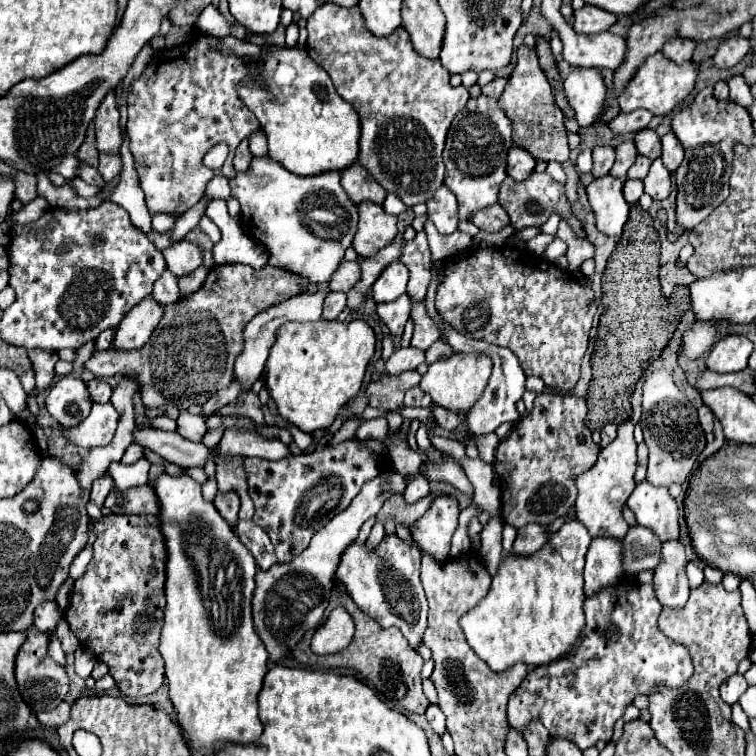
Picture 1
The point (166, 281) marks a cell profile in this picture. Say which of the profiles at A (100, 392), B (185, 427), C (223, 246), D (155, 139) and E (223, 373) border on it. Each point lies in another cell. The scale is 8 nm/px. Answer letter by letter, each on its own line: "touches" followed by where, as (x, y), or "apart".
A: apart
B: apart
C: apart
D: apart
E: touches (170, 303)

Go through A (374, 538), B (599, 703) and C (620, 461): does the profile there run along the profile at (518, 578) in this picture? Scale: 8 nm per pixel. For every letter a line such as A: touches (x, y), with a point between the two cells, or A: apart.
A: apart
B: touches (583, 628)
C: touches (584, 526)

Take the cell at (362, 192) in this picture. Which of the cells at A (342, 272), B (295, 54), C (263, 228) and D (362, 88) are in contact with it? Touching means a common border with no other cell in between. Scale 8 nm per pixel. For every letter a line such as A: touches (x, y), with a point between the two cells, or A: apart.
A: apart
B: touches (347, 165)
C: touches (345, 190)
D: touches (371, 176)

